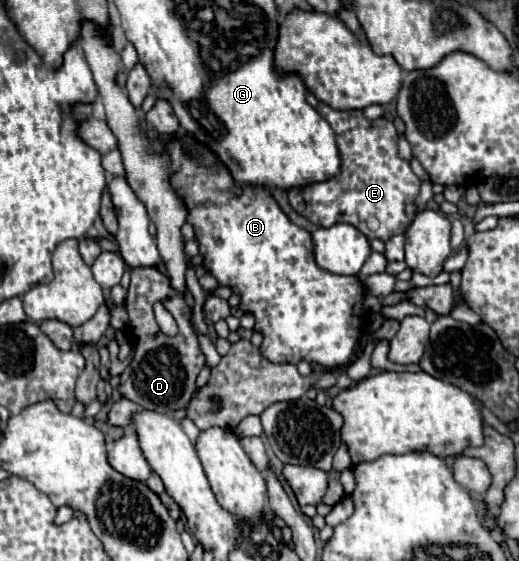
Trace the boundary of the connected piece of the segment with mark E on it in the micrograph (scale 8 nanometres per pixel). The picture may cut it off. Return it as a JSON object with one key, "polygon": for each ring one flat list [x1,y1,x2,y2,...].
{"polygon":[[320,104,318,112,336,132,336,142,342,156,342,172,332,180,312,184,304,190,292,188,288,192,290,206,316,226,332,226,340,222,352,224,368,240,378,238,386,242,392,236,406,232,410,224,410,218,406,216,406,204,416,200,420,192,420,178,412,172,410,164,398,156,394,124,386,118,368,120,360,110,332,110,326,104]]}

